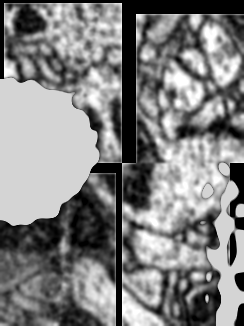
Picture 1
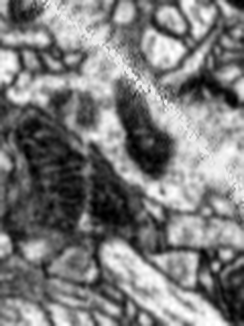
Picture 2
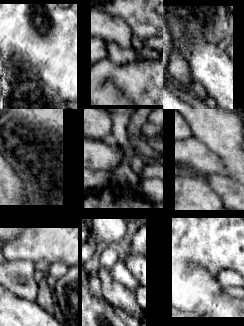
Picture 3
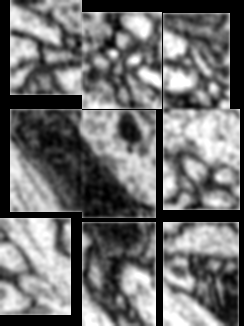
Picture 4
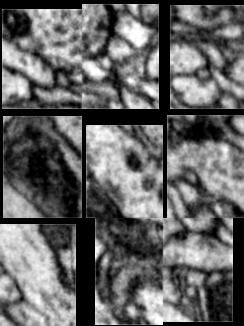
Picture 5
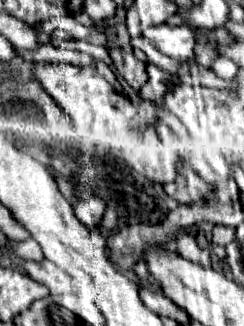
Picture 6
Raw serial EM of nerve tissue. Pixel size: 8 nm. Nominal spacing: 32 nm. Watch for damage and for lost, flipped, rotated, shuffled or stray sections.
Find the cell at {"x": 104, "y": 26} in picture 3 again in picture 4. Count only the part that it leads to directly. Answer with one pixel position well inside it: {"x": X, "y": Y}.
{"x": 14, "y": 17}

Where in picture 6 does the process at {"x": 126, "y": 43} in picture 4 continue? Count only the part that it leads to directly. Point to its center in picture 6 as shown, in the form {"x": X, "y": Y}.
{"x": 101, "y": 7}

